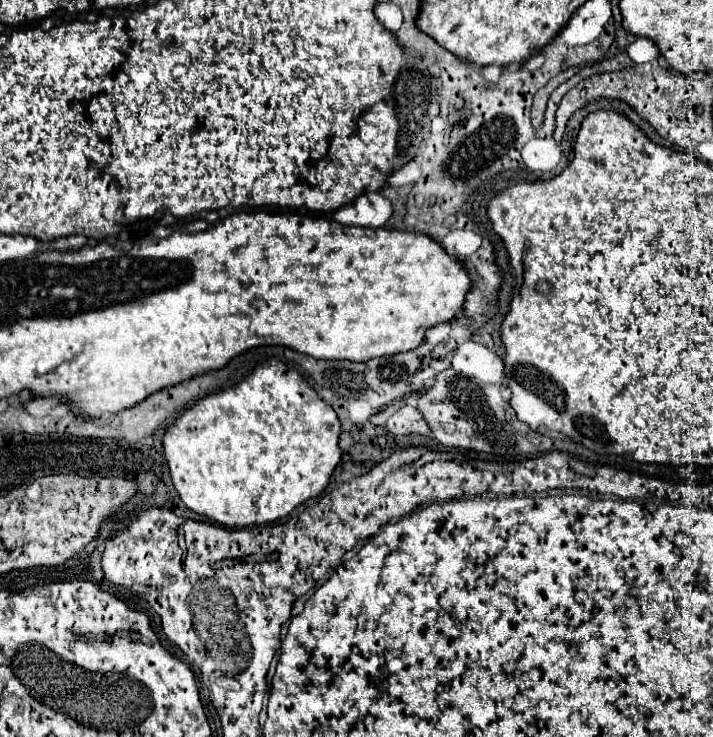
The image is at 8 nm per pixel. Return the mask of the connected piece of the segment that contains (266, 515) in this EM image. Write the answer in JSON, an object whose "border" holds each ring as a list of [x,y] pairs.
{"border":[[[270,358],[264,364],[256,366],[256,370],[244,378],[238,386],[228,388],[224,392],[218,394],[210,394],[202,400],[198,400],[196,406],[188,408],[182,412],[182,416],[174,422],[174,426],[170,426],[164,434],[164,456],[168,460],[168,468],[170,468],[170,476],[174,482],[174,488],[178,490],[182,502],[194,510],[200,516],[206,516],[214,522],[218,522],[220,526],[226,528],[246,528],[246,526],[254,526],[254,524],[268,524],[268,522],[276,522],[286,518],[290,512],[294,512],[300,504],[304,504],[310,498],[316,498],[318,494],[324,492],[324,488],[330,482],[330,476],[334,472],[334,468],[338,466],[338,462],[342,460],[342,450],[338,446],[338,438],[340,438],[340,420],[334,412],[334,408],[330,408],[320,396],[318,392],[302,378],[302,374],[294,368],[284,364],[278,358]]]}

